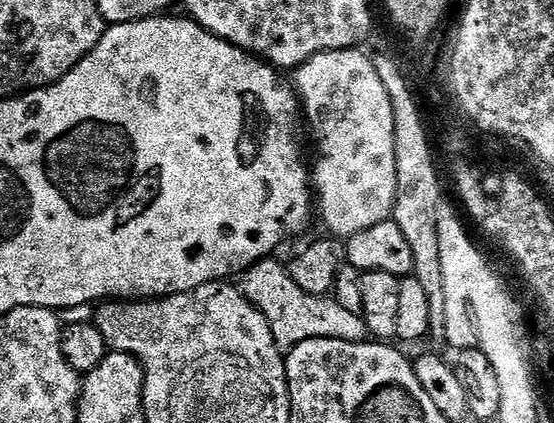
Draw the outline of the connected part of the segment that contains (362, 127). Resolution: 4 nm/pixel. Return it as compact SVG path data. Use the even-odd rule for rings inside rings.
M361 48L341 49L340 51L328 51L317 53L310 57L292 73L292 84L298 94L301 112L304 114L304 121L310 124L310 133L314 136L314 145L318 148L318 162L312 165L312 189L316 194L316 213L322 216L326 224L327 234L338 239L345 239L364 231L381 221L391 220L394 212L394 199L396 193L396 159L394 151L394 120L392 119L392 103L388 99L388 91L384 91L384 83L376 71L373 60L362 54Z

